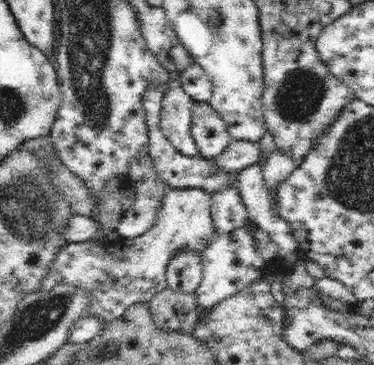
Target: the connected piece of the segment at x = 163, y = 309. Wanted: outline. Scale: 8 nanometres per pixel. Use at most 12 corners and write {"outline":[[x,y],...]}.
{"outline":[[167,287],[152,298],[160,330],[190,335],[199,320],[196,292]]}

